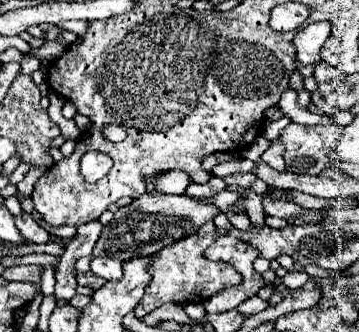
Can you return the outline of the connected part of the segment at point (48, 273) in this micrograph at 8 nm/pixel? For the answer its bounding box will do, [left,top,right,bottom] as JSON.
[41,265,55,295]

